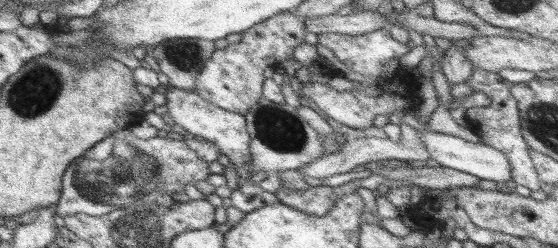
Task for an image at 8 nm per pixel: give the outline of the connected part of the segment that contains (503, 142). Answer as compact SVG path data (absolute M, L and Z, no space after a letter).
M481 68L473 69L467 84L472 87L473 92L486 94L486 97L490 99L488 106L468 108L466 112L467 128L476 133L484 145L504 152L504 156L510 163L512 182L530 190L540 189L539 177L530 159L528 144L522 136L518 104L516 99L511 96L513 84L498 73L488 72Z

